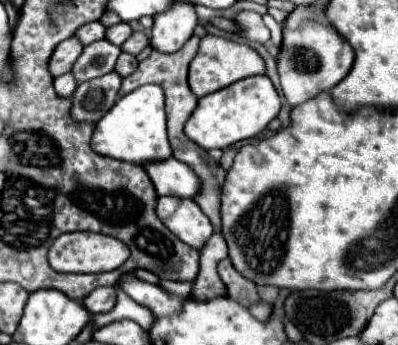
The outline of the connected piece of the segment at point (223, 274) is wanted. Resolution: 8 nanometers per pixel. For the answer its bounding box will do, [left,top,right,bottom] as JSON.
[218,258,260,308]

